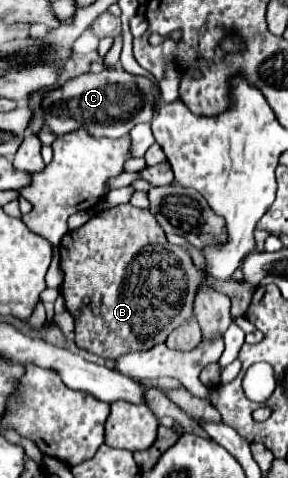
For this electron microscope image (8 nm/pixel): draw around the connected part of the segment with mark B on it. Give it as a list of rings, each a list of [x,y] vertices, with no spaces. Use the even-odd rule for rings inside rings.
[[[130,203],[112,207],[108,211],[96,213],[88,223],[84,223],[76,231],[68,231],[60,243],[60,265],[64,271],[62,295],[66,299],[66,307],[70,313],[76,315],[76,345],[96,353],[106,359],[118,359],[120,355],[150,349],[156,343],[166,341],[166,337],[182,325],[186,319],[194,317],[194,297],[200,285],[213,284],[212,287],[230,297],[232,301],[232,317],[242,317],[250,307],[254,287],[238,281],[216,281],[206,279],[196,268],[190,253],[184,247],[172,245],[166,239],[162,227],[154,221],[148,209],[132,207]],[[90,297],[90,305],[82,307],[82,299]]]

